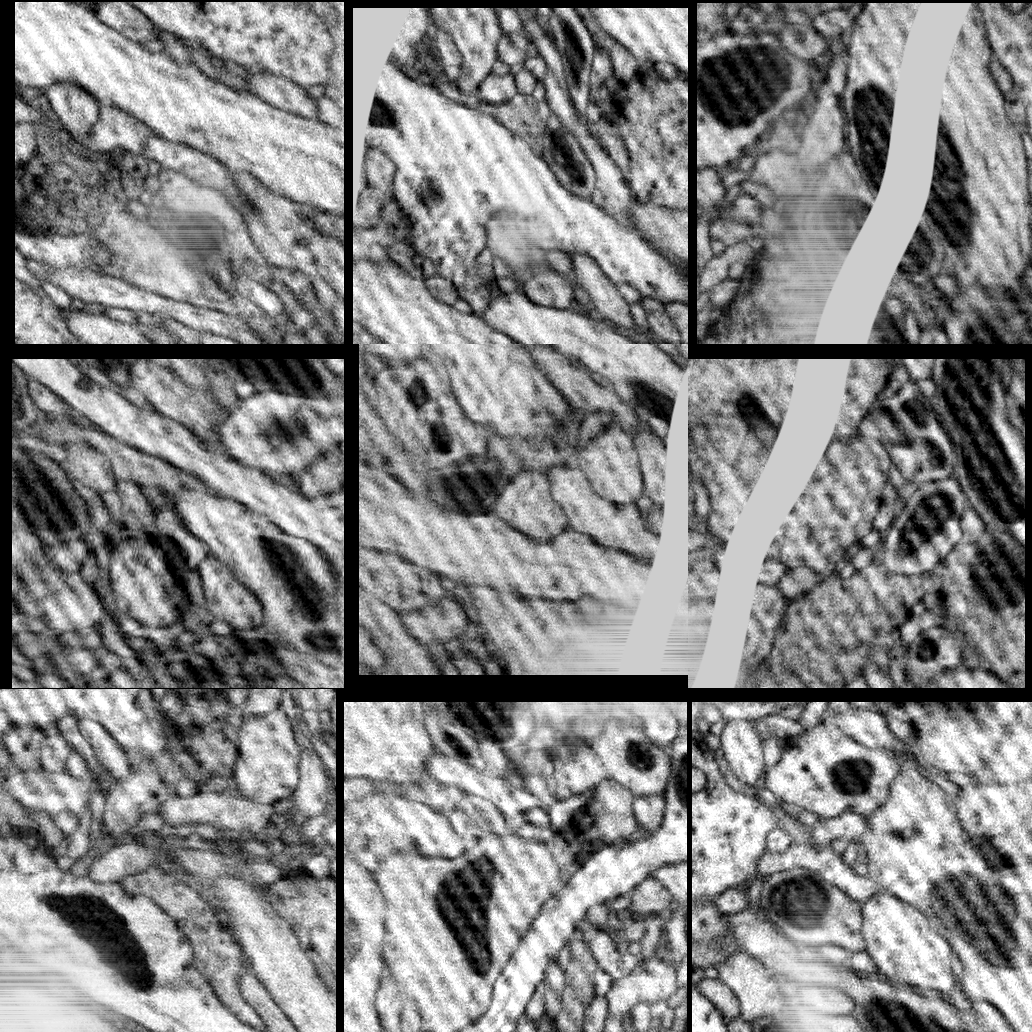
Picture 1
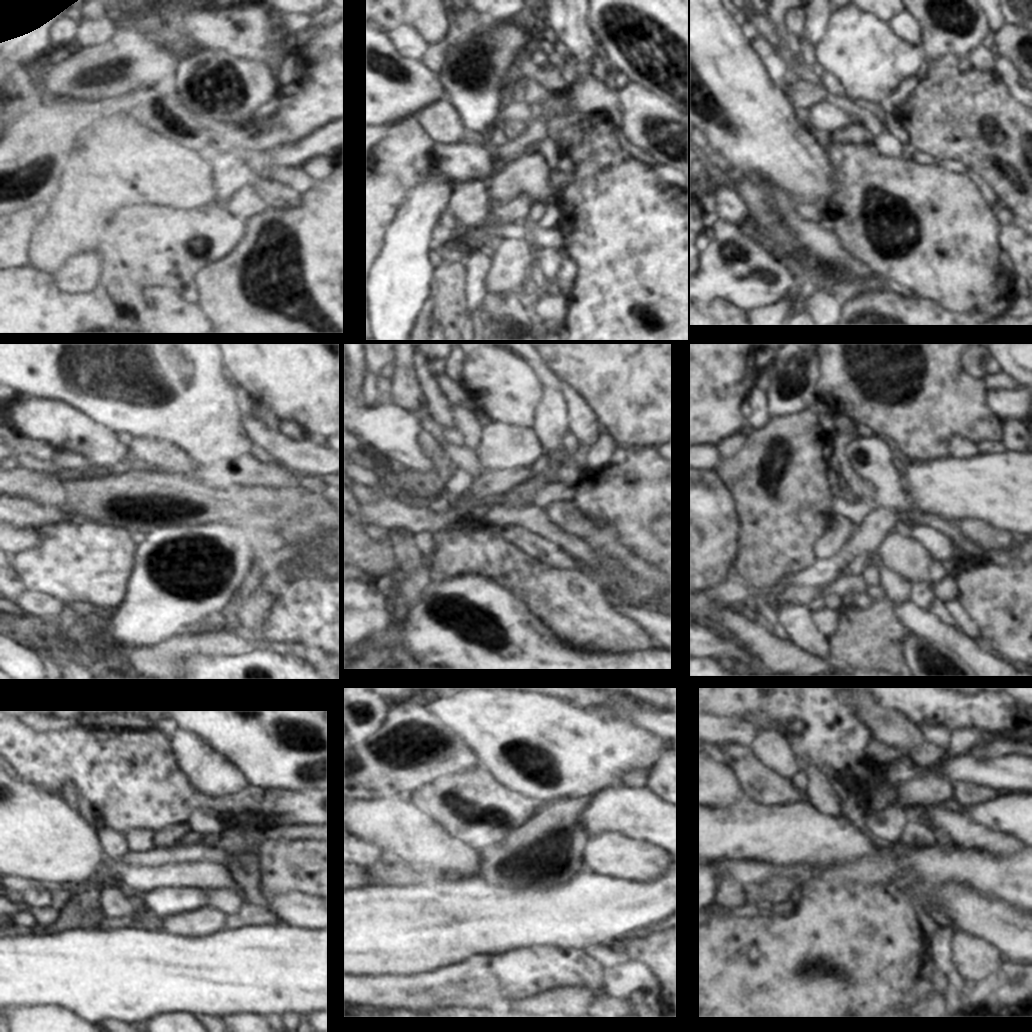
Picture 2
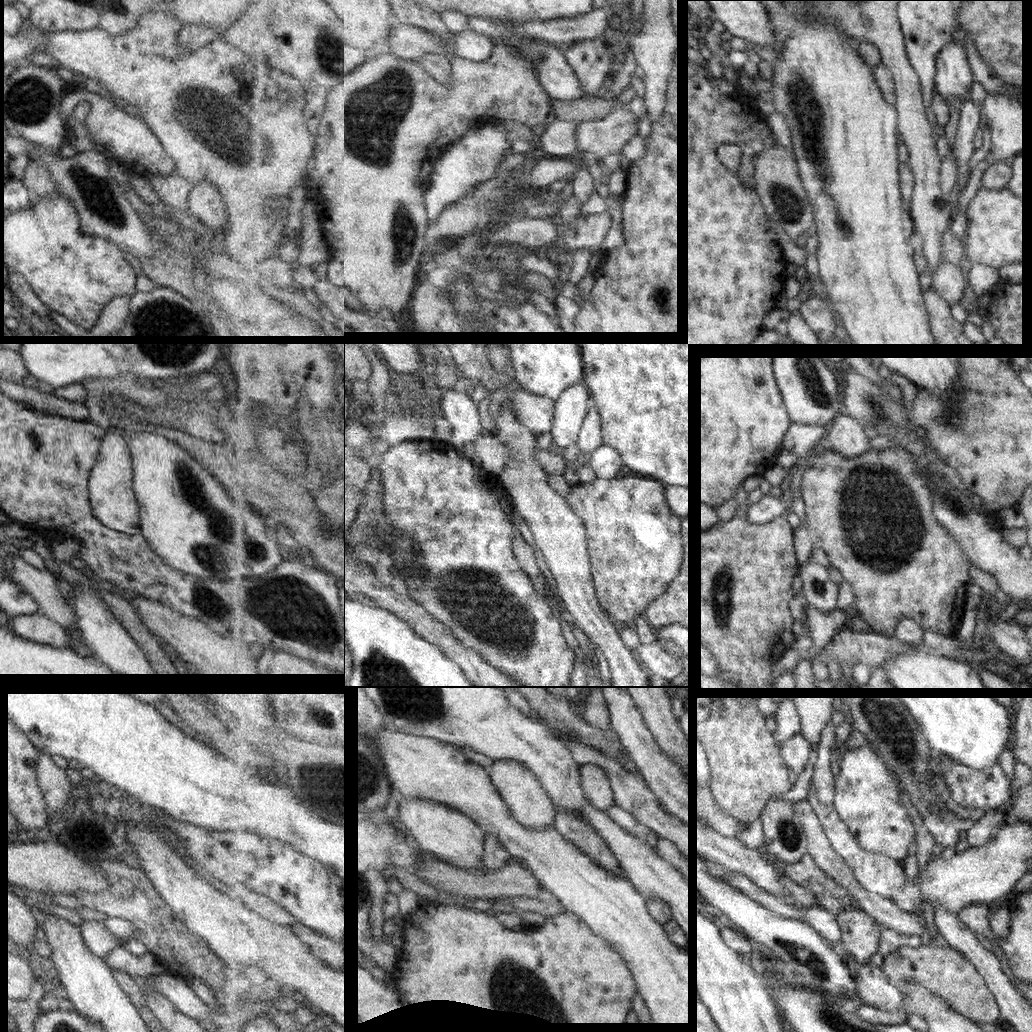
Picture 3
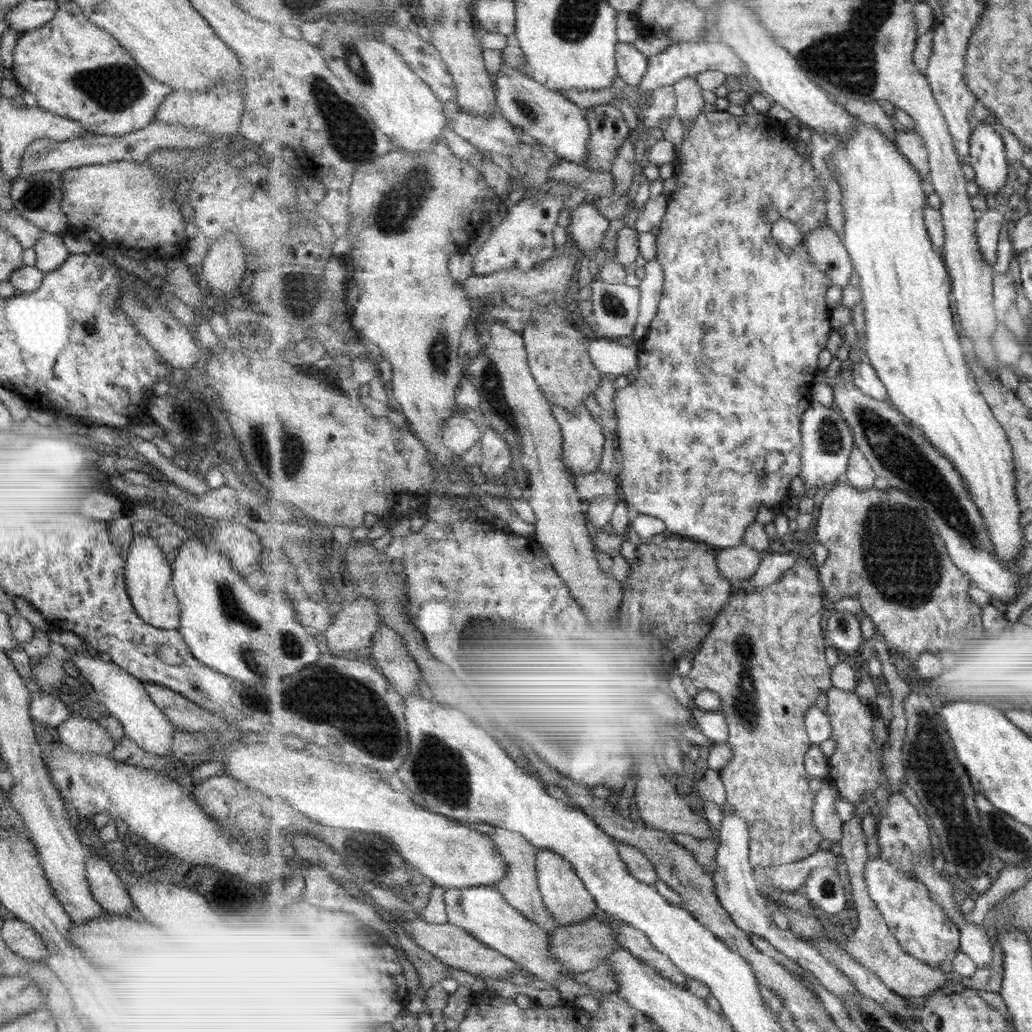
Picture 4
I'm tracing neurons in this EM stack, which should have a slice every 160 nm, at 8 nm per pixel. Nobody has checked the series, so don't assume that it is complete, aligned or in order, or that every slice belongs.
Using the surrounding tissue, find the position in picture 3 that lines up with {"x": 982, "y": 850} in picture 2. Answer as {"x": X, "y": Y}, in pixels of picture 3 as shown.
{"x": 718, "y": 987}

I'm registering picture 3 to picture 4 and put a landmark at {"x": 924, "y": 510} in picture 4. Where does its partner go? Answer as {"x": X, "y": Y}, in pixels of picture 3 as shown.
{"x": 904, "y": 471}

